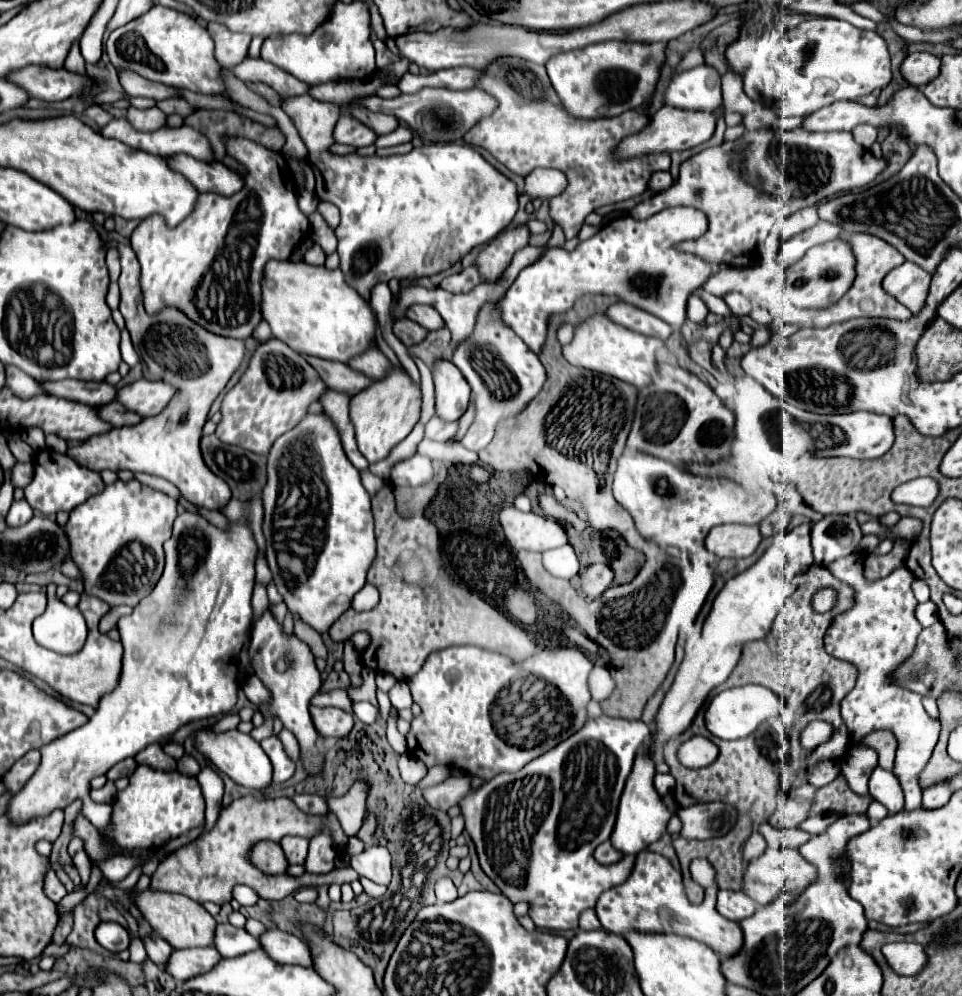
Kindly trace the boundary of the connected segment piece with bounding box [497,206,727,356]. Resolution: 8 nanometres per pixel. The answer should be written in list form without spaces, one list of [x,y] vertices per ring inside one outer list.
[[[667,208],[645,220],[621,216],[607,222],[595,236],[581,242],[573,252],[547,250],[541,260],[521,270],[507,294],[497,302],[499,320],[539,356],[547,340],[547,324],[553,314],[565,314],[587,294],[617,296],[641,308],[673,328],[687,320],[687,298],[701,288],[709,276],[725,270],[721,262],[707,262],[677,250],[683,240],[699,238],[707,230],[707,218],[697,208]]]

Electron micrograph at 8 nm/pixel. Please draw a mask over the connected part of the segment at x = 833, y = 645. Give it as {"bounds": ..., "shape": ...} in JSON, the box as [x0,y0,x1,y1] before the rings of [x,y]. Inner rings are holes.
{"bounds":[825,552,939,810],"shape":[[[853,552],[847,558],[839,558],[827,568],[831,574],[855,588],[855,606],[841,614],[841,620],[833,620],[825,634],[825,650],[839,658],[853,662],[859,670],[855,688],[841,702],[841,716],[849,728],[851,740],[861,742],[873,730],[891,730],[899,742],[899,752],[895,760],[893,774],[899,778],[905,792],[905,810],[919,808],[921,804],[921,786],[919,774],[927,766],[931,752],[939,738],[939,722],[933,720],[923,704],[921,696],[909,690],[901,690],[887,680],[887,674],[893,672],[915,648],[921,624],[915,618],[915,594],[911,590],[911,570],[905,566],[895,568],[889,576],[869,582],[863,576],[865,570],[865,552]]]}

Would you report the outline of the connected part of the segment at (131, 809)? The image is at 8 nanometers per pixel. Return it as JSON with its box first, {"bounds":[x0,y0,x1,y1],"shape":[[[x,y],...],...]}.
{"bounds":[109,766,205,850],"shape":[[[137,766],[135,772],[129,778],[129,786],[121,792],[117,792],[115,802],[113,802],[113,822],[109,828],[111,838],[127,850],[141,848],[141,846],[165,846],[173,836],[183,836],[193,828],[203,828],[205,826],[205,798],[201,792],[201,786],[197,778],[185,776],[179,770],[173,772],[163,772],[155,770],[151,766]]]}

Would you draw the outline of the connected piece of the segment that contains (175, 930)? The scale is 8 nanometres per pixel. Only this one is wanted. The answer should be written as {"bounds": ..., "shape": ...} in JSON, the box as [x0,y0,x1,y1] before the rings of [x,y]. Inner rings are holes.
{"bounds":[133,892,217,950],"shape":[[[139,892],[133,902],[139,906],[143,916],[147,918],[149,926],[163,938],[167,940],[173,948],[183,950],[183,948],[201,948],[201,946],[213,946],[215,940],[215,928],[217,922],[215,918],[197,902],[189,900],[183,894],[167,894],[167,892]]]}

